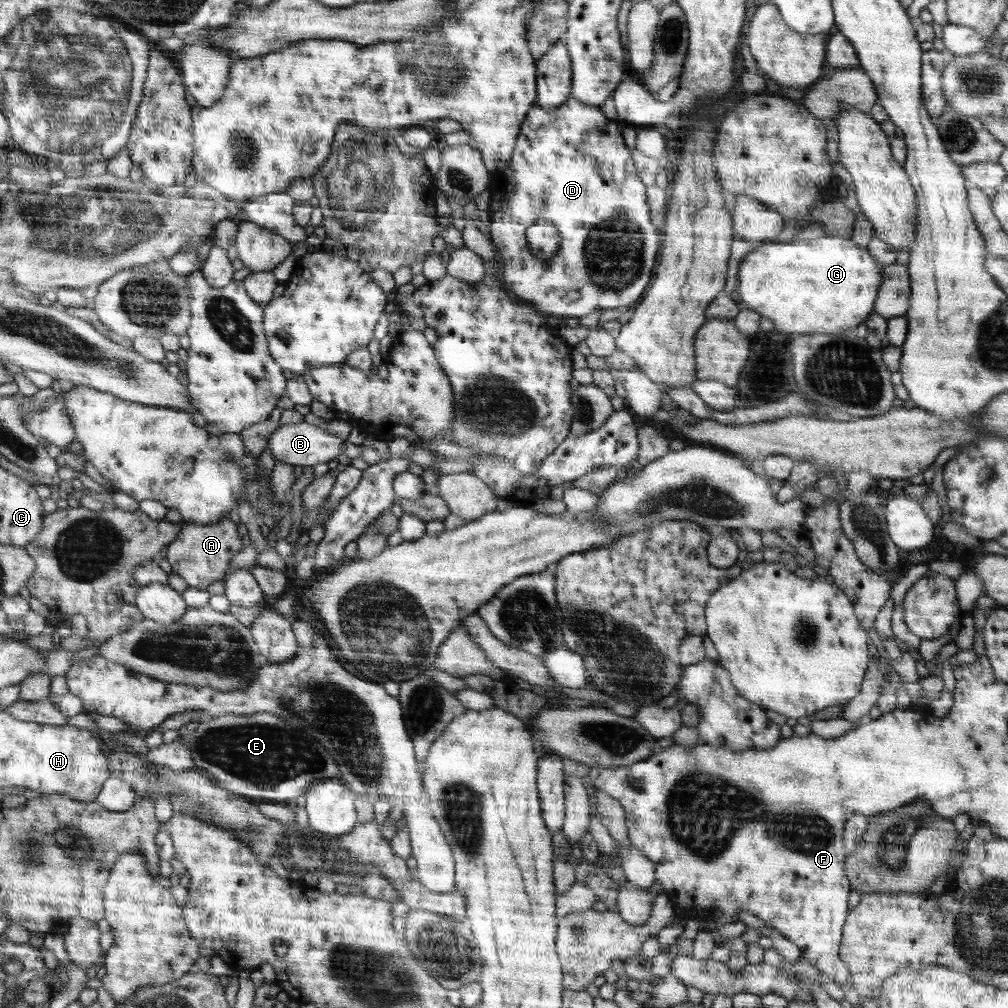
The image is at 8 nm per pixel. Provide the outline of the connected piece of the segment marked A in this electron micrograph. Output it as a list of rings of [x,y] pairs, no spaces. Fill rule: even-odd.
[[[224,517],[207,525],[184,521],[179,536],[168,546],[167,560],[172,573],[181,576],[190,587],[204,590],[213,582],[223,580],[226,566],[238,550],[242,550],[242,542],[236,532],[236,524],[230,522],[230,518]]]

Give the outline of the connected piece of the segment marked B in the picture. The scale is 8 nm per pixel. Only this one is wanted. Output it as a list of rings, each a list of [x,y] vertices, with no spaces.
[[[303,421],[280,425],[268,437],[267,448],[275,460],[304,468],[336,460],[345,442],[328,430]]]

